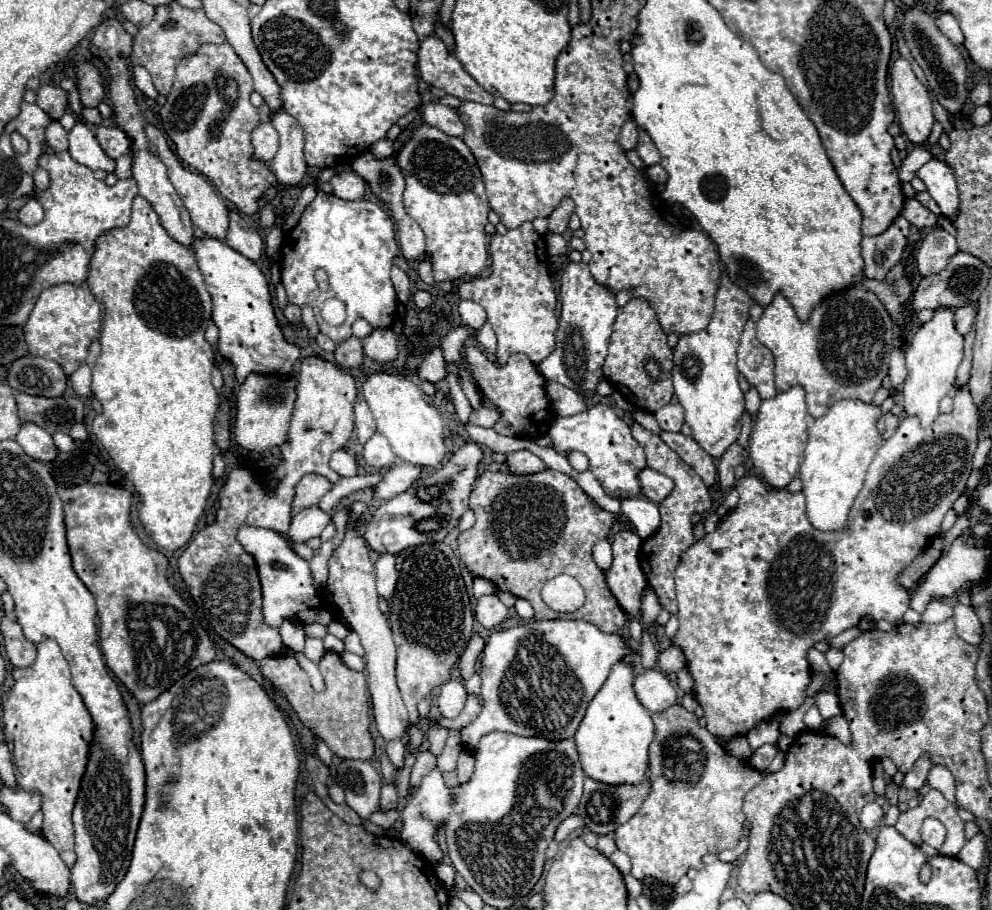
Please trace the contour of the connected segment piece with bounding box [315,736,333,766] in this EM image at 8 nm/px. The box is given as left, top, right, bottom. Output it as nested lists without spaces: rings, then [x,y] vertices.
[[[315,736],[315,744],[317,744],[317,756],[319,756],[327,766],[331,766],[331,762],[333,762],[333,752],[329,750],[329,746],[327,746],[319,736]]]

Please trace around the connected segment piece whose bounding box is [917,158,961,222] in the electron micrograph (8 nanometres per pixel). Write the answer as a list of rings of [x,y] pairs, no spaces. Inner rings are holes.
[[[931,158],[925,166],[919,168],[917,176],[925,182],[931,198],[939,204],[945,218],[953,222],[957,218],[961,200],[959,200],[959,192],[957,192],[957,184],[951,168],[945,162]]]

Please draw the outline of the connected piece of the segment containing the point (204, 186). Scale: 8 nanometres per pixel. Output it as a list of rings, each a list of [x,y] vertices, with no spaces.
[[[147,126],[147,138],[149,138],[149,152],[153,152],[157,158],[161,158],[161,162],[167,166],[169,180],[171,180],[171,184],[175,186],[177,194],[181,196],[185,208],[189,210],[193,224],[199,226],[209,238],[215,238],[215,240],[225,242],[225,238],[227,238],[227,228],[229,228],[229,210],[227,210],[227,204],[223,202],[223,198],[215,194],[213,186],[211,186],[201,174],[191,172],[191,170],[187,170],[185,166],[181,166],[181,162],[177,160],[177,156],[171,152],[171,148],[169,148],[165,136],[163,136],[157,128]]]

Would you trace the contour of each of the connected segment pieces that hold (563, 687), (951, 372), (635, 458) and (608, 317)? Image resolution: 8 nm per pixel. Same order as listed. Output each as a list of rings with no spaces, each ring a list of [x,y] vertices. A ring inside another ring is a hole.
[[[529,620],[515,628],[493,630],[487,638],[479,672],[485,704],[481,714],[461,730],[465,748],[473,750],[481,736],[493,730],[505,730],[519,736],[541,736],[549,740],[571,738],[585,716],[587,704],[605,684],[613,664],[621,662],[631,652],[633,650],[623,636],[603,632],[585,620]],[[521,676],[523,698],[517,696],[515,686],[515,678]]]
[[[939,306],[933,318],[919,326],[907,350],[907,378],[903,384],[903,408],[909,416],[919,416],[921,426],[929,426],[939,416],[939,400],[955,386],[955,374],[963,360],[963,336],[955,328],[955,314],[947,306]]]
[[[597,404],[581,414],[557,418],[557,422],[549,428],[549,436],[559,454],[565,454],[567,450],[583,452],[589,458],[589,470],[597,476],[607,494],[615,498],[633,498],[641,492],[637,474],[647,466],[643,448],[631,436],[627,422],[623,422],[611,406]]]
[[[569,262],[561,272],[561,302],[557,348],[539,364],[539,368],[547,380],[559,382],[589,398],[595,396],[597,384],[603,380],[601,368],[607,356],[607,344],[617,316],[615,296],[593,280],[587,264]]]

